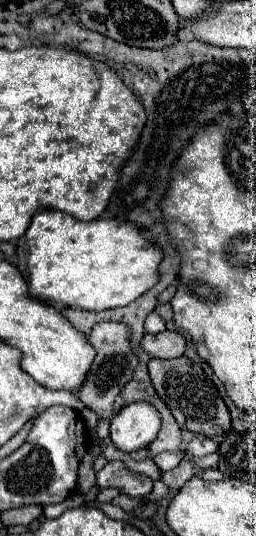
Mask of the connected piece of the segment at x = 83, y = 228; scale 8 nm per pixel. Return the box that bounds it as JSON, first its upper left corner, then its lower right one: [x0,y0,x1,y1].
[17,210,163,310]

